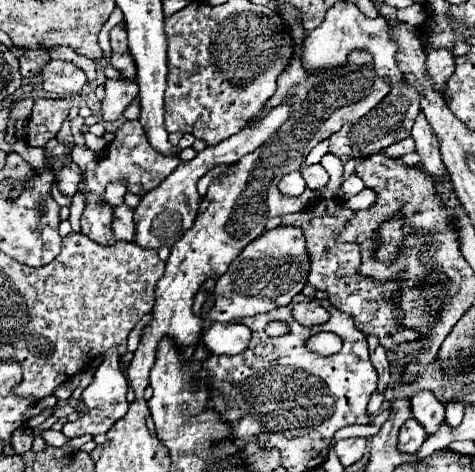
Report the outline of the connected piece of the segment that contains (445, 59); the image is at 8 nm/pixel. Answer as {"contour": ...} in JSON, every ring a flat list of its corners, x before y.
{"contour":[[429,50,429,54,427,54,427,72,435,80,435,86,441,94,445,90,447,78,453,74,453,68,455,68,455,62,453,62,451,52,447,52,447,50]]}

